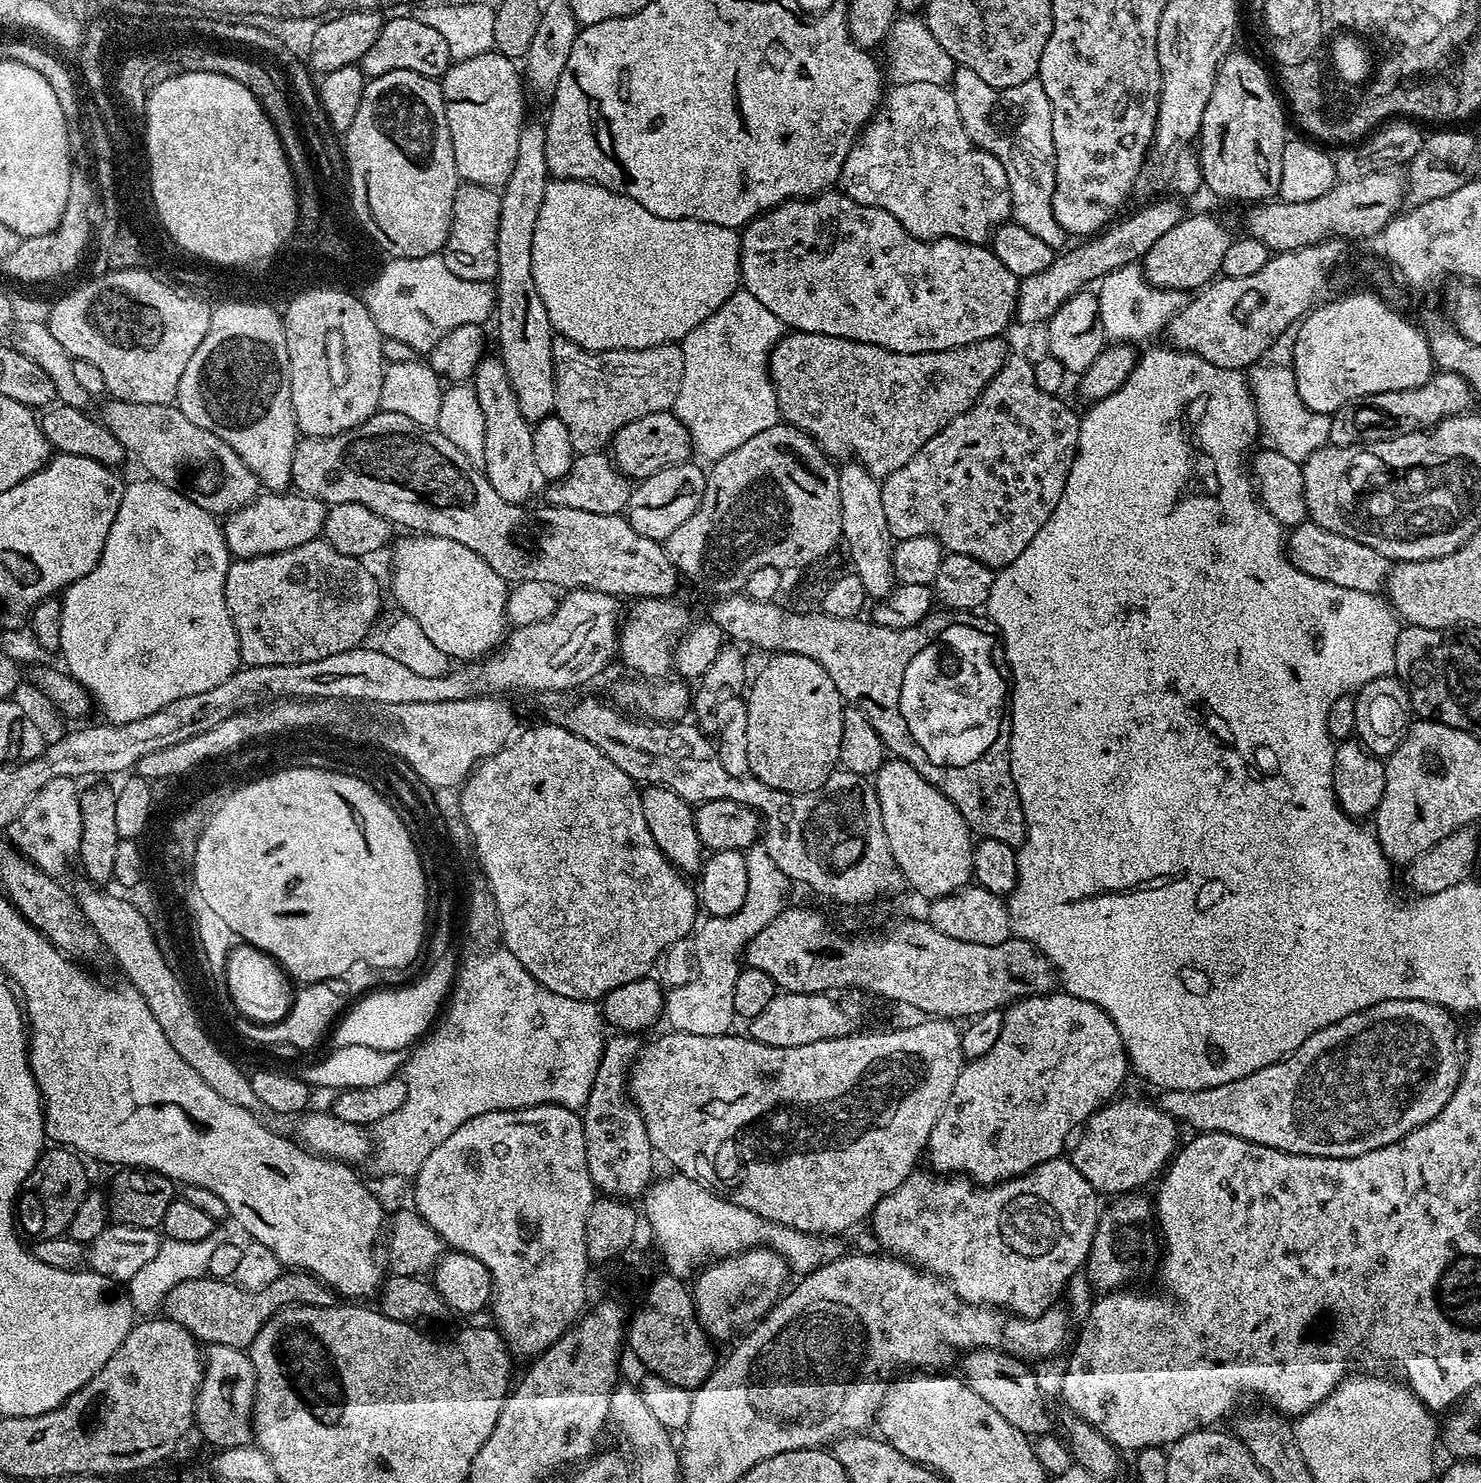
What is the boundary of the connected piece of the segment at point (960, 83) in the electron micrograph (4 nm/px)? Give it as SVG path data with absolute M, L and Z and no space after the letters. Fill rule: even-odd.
M957 67L955 71L950 84L958 102L962 126L966 126L966 134L970 134L977 146L1002 162L1002 170L1006 170L1010 182L1011 219L1026 226L1030 234L1042 238L1046 246L1063 249L1066 241L1064 227L1052 217L1056 185L1052 103L1046 98L1046 90L1042 90L1042 82L1037 78L1022 82L1022 86L995 88L990 82L982 82L974 70Z

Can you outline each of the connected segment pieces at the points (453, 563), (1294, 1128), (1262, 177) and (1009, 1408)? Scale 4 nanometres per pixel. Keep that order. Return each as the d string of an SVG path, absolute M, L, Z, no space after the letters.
M404 534L398 540L391 545L390 553L392 552L392 596L400 603L399 611L418 622L430 642L453 661L471 662L493 651L506 636L509 581L494 574L494 570L482 562L477 552L462 546L462 542L454 542L454 538Z
M1384 1000L1361 1012L1350 1014L1306 1038L1302 1046L1294 1049L1289 1056L1258 1070L1254 1074L1246 1074L1234 1082L1226 1082L1222 1086L1209 1088L1169 1088L1159 1097L1158 1103L1166 1114L1173 1116L1177 1122L1189 1124L1197 1133L1225 1132L1243 1140L1249 1140L1262 1146L1270 1146L1279 1152L1293 1152L1299 1156L1321 1156L1322 1158L1354 1158L1362 1154L1370 1154L1370 1150L1378 1150L1382 1146L1390 1146L1406 1134L1418 1130L1418 1126L1426 1126L1450 1102L1454 1090L1458 1086L1460 1076L1464 1073L1465 1057L1462 1055L1462 1028L1456 1025L1457 1017L1453 1009L1442 1004L1422 1002L1421 1000Z
M1233 50L1224 57L1220 68L1216 71L1216 85L1210 94L1210 102L1206 102L1206 114L1202 114L1202 126L1198 137L1198 145L1200 144L1200 152L1198 151L1198 159L1200 162L1200 179L1205 189L1209 188L1216 196L1221 196L1224 200L1252 200L1248 202L1268 202L1280 195L1280 183L1282 182L1282 154L1280 153L1281 145L1275 144L1272 140L1280 140L1284 142L1289 139L1288 124L1289 117L1286 115L1285 105L1282 103L1281 97L1278 95L1277 89L1274 87L1273 77L1268 77L1268 72L1255 60L1252 56L1247 56L1244 52Z
M996 1348L971 1349L963 1356L965 1357L960 1372L965 1383L993 1406L1002 1418L1032 1438L1049 1435L1053 1431L1052 1420L1044 1400L1044 1390L1027 1361Z

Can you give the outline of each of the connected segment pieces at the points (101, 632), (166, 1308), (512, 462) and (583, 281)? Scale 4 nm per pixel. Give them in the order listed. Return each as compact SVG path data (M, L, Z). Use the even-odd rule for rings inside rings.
M143 478L125 483L122 502L118 506L118 514L114 514L114 522L110 526L110 534L106 534L106 546L98 558L98 566L90 570L78 582L63 589L61 606L61 644L59 655L64 655L63 667L91 694L95 707L109 724L125 724L138 718L146 718L162 706L170 706L170 702L178 702L178 698L186 698L186 694L203 694L205 690L214 690L214 686L222 686L226 678L230 678L236 669L241 667L238 634L234 630L234 622L226 606L224 583L230 563L230 553L224 541L224 529L218 523L217 517L211 512L202 510L190 498L183 496L178 490L166 486L151 478Z
M284 1270L274 1282L262 1286L259 1291L240 1287L231 1279L213 1280L205 1274L190 1281L179 1282L170 1290L162 1305L162 1312L167 1319L178 1322L197 1341L205 1345L221 1344L235 1348L249 1349L258 1330L280 1308L292 1304L309 1304L331 1308L338 1297L328 1285L317 1276L299 1270Z
M485 355L470 383L476 392L478 406L482 406L482 422L486 422L483 474L490 486L498 490L500 497L506 498L506 502L523 505L531 501L528 499L532 494L540 487L543 489L546 484L542 470L538 470L538 462L534 462L533 425L522 418L522 412L518 410L518 400L514 398L510 378L499 355Z
M549 179L546 194L542 194L542 208L538 210L538 220L534 226L532 246L532 269L534 270L534 286L538 286L538 294L542 294L542 306L546 306L546 314L552 323L552 331L557 337L574 342L587 352L605 352L629 348L649 348L659 344L674 344L683 341L694 326L698 326L726 298L730 298L741 287L740 283L740 232L735 228L718 226L714 222L701 220L675 220L674 218L658 218L658 214L650 214L646 206L634 202L634 198L611 192L592 184L588 180Z

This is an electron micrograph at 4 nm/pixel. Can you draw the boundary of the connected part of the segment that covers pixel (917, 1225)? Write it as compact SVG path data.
M1071 1159L1047 1160L1036 1168L1023 1172L1021 1176L1014 1176L1011 1180L1001 1180L998 1184L987 1186L981 1186L963 1174L937 1174L932 1170L920 1171L911 1172L906 1178L906 1182L902 1182L902 1186L898 1186L898 1190L886 1194L886 1198L882 1198L878 1202L878 1206L874 1206L870 1217L870 1231L877 1236L881 1249L885 1253L898 1256L900 1259L916 1265L917 1268L945 1280L954 1290L954 1294L958 1294L958 1298L962 1298L967 1304L1002 1308L1009 1313L1025 1318L1038 1318L1059 1301L1056 1300L1059 1296L1061 1299L1062 1293L1067 1289L1068 1279L1077 1275L1087 1265L1096 1227L1100 1221L1102 1211L1100 1201L1102 1200L1094 1186L1075 1169Z

